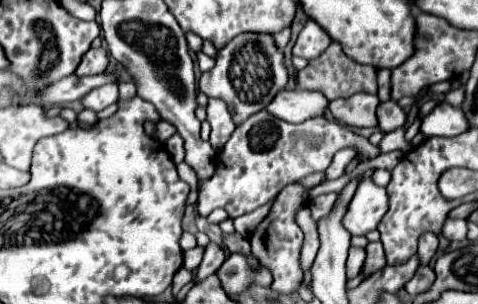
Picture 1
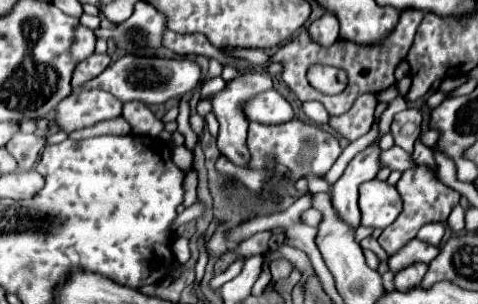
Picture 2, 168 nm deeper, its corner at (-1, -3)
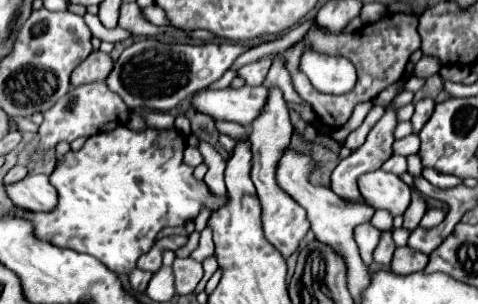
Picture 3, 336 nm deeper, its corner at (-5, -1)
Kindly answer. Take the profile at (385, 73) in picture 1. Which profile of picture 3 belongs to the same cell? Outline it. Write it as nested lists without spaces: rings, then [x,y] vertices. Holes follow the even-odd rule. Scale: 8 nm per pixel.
[[[422,56],[422,60],[416,64],[414,74],[428,78],[428,76],[432,76],[432,74],[438,74],[438,70],[440,70],[442,66],[444,66],[444,64],[442,64],[436,56]]]

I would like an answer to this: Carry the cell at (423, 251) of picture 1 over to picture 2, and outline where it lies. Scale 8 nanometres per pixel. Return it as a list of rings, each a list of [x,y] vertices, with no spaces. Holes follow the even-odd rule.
[[[426,224],[424,228],[420,228],[416,238],[422,242],[428,242],[432,246],[440,246],[442,236],[444,236],[444,224]]]

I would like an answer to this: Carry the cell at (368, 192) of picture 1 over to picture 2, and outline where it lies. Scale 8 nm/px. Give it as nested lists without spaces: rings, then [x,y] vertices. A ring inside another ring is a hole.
[[[376,178],[360,186],[362,226],[384,230],[398,218],[400,210],[402,210],[402,200],[394,186],[380,182]]]

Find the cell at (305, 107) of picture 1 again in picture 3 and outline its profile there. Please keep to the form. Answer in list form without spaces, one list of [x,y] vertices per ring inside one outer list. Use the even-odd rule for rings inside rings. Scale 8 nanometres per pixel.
[[[242,86],[242,88],[206,88],[196,92],[190,98],[190,104],[196,112],[206,114],[214,120],[238,122],[250,126],[266,104],[268,88],[266,86]]]

